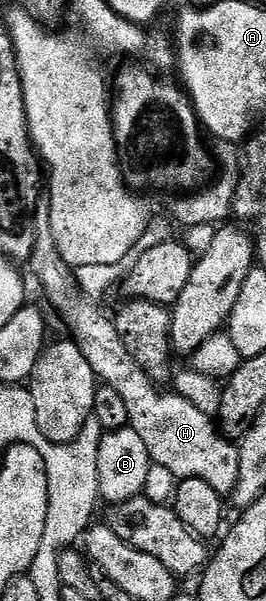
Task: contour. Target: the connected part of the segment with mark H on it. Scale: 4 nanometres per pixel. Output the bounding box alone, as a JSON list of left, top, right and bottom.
[28,208,240,495]

